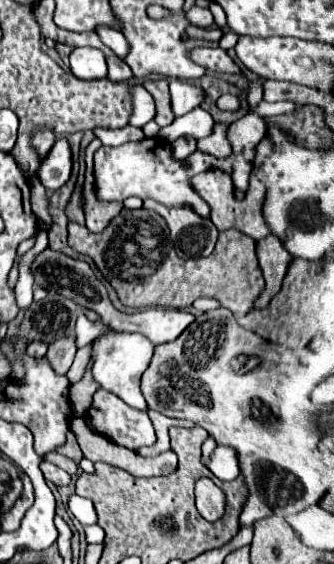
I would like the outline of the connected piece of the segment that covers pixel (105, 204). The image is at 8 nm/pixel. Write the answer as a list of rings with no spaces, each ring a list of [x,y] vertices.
[[[97,137],[87,146],[85,150],[85,181],[83,184],[83,199],[85,199],[85,219],[87,219],[87,229],[89,231],[103,231],[107,221],[111,221],[121,209],[123,203],[121,201],[101,201],[96,196],[95,178],[94,178],[94,153],[102,146],[102,143]]]

